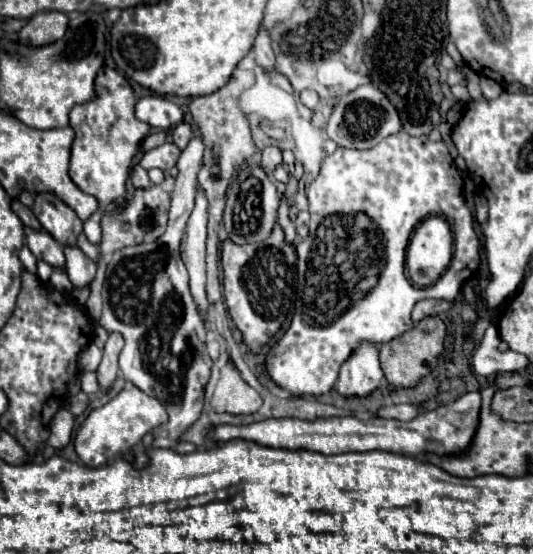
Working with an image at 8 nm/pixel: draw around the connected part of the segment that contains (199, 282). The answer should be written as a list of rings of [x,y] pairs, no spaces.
[[[198,188],[196,194],[196,206],[188,218],[186,232],[182,238],[182,260],[188,268],[190,274],[190,290],[192,296],[202,312],[208,308],[206,300],[206,266],[204,266],[204,256],[206,256],[206,222],[208,222],[208,200],[204,196],[204,190]]]

